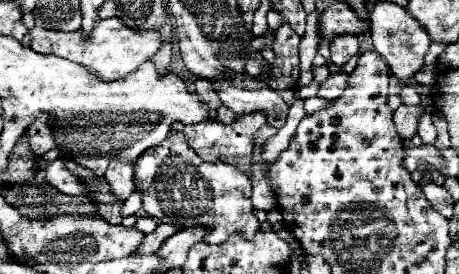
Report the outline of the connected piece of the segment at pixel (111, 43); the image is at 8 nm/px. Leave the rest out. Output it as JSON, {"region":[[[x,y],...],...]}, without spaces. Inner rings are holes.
{"region":[[[117,17],[97,21],[97,25],[91,29],[89,35],[83,35],[81,29],[63,33],[63,31],[49,31],[43,27],[33,27],[29,31],[29,35],[31,35],[33,51],[65,57],[73,63],[79,63],[79,65],[87,67],[89,71],[93,71],[101,81],[113,81],[113,79],[121,79],[125,75],[129,75],[141,63],[149,61],[161,47],[159,31],[133,31],[133,29],[125,27],[123,21]]]}

